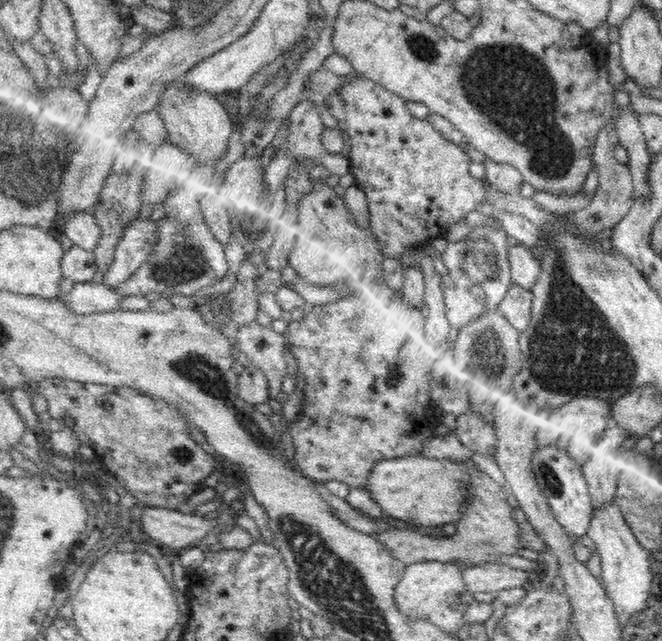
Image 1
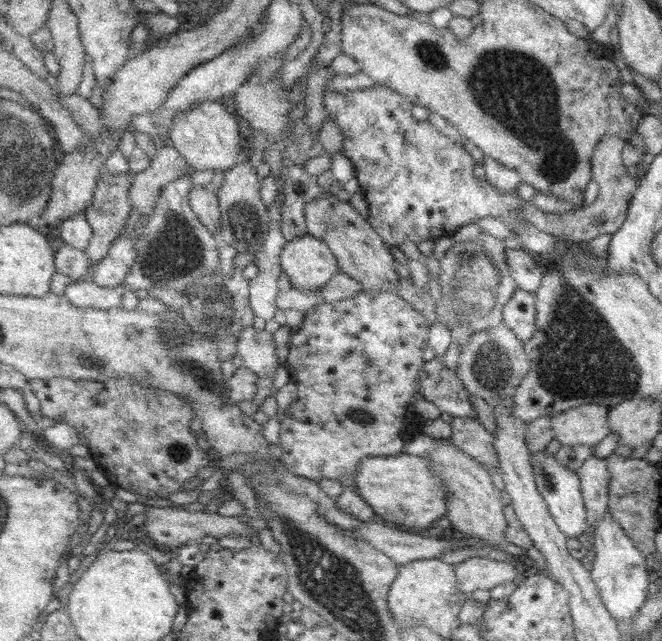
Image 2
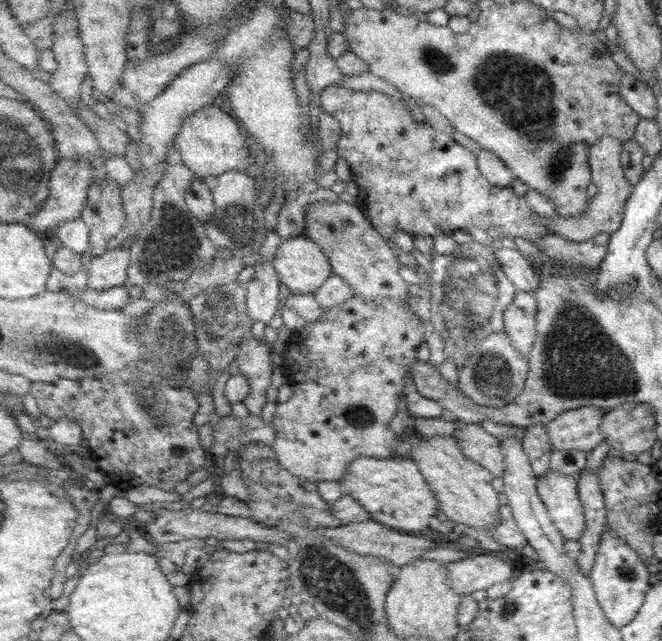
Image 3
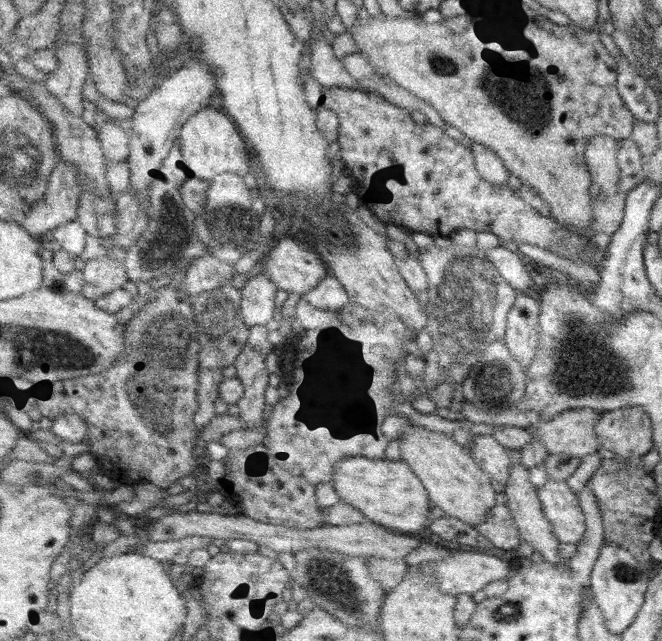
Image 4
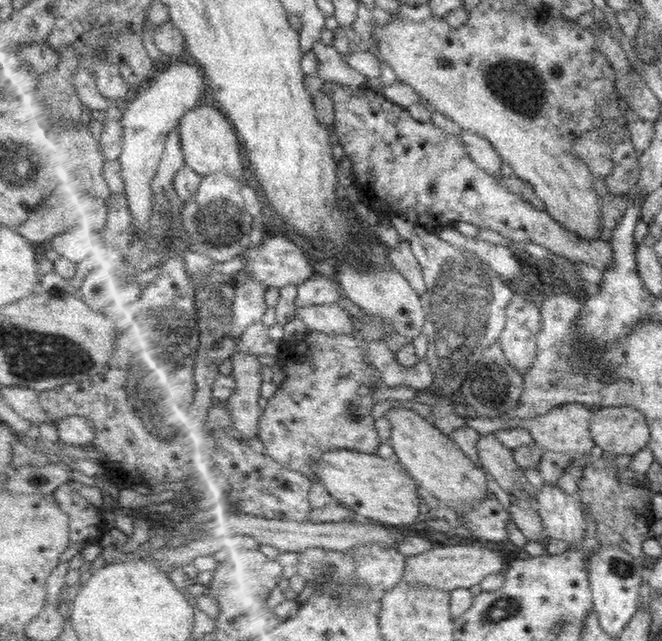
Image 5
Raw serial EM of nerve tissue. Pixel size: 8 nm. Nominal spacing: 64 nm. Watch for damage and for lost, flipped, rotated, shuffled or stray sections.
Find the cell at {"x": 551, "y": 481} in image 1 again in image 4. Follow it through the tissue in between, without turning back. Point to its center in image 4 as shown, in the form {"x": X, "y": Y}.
{"x": 569, "y": 522}

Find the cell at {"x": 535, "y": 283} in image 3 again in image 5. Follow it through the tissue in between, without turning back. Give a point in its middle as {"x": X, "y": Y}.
{"x": 503, "y": 258}

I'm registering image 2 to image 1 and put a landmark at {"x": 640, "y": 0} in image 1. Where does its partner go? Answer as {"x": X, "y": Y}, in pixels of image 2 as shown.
{"x": 644, "y": 2}

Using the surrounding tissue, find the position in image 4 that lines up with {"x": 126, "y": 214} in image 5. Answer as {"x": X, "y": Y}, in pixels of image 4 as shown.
{"x": 129, "y": 220}

